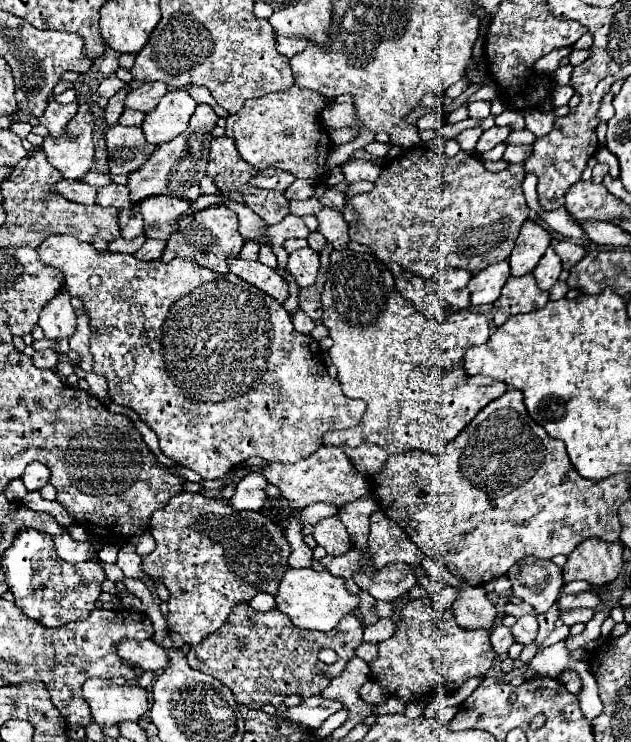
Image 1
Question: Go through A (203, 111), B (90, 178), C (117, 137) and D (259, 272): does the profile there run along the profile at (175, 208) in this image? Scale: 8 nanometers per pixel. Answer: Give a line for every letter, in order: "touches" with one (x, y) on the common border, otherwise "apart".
A: touches (166, 195)
B: apart
C: apart
D: apart

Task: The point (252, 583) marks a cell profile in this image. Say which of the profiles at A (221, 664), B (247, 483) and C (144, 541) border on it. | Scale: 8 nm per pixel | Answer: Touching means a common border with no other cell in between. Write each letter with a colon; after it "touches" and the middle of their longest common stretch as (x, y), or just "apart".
A: touches (222, 626)
B: touches (243, 510)
C: touches (154, 543)

